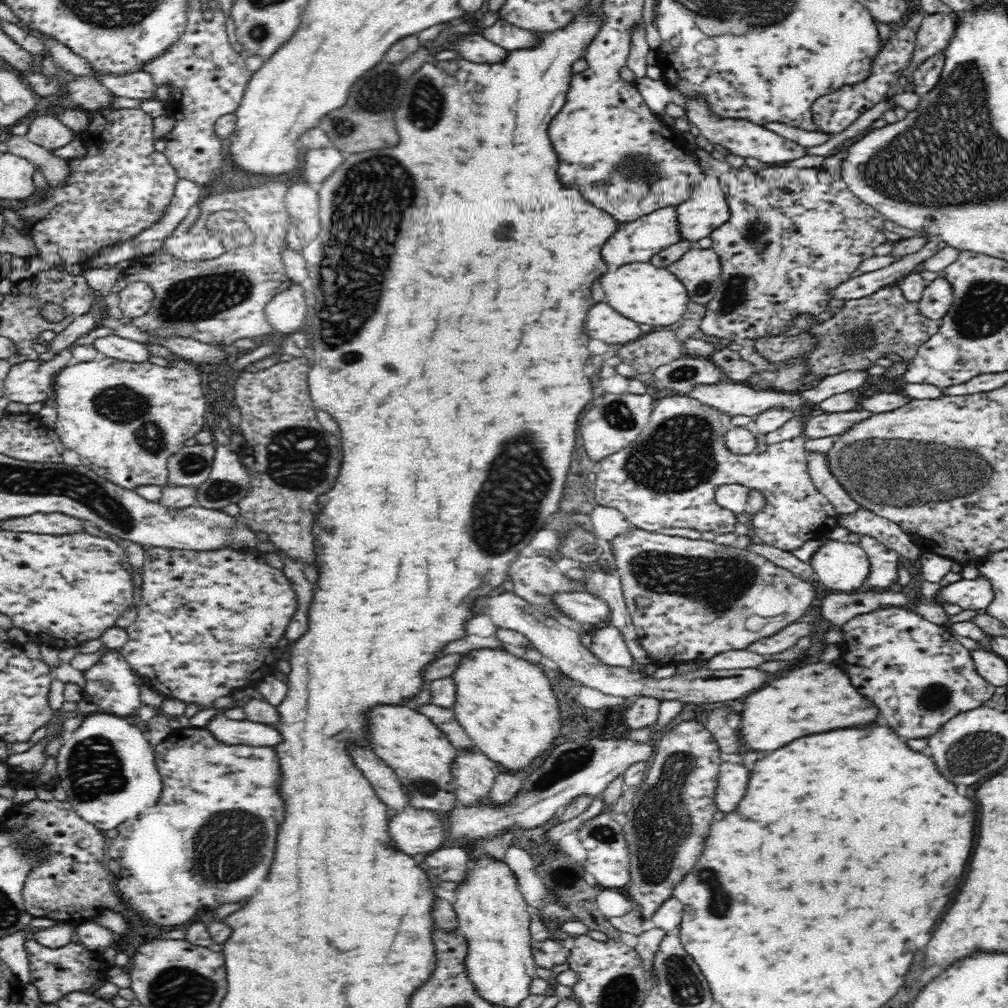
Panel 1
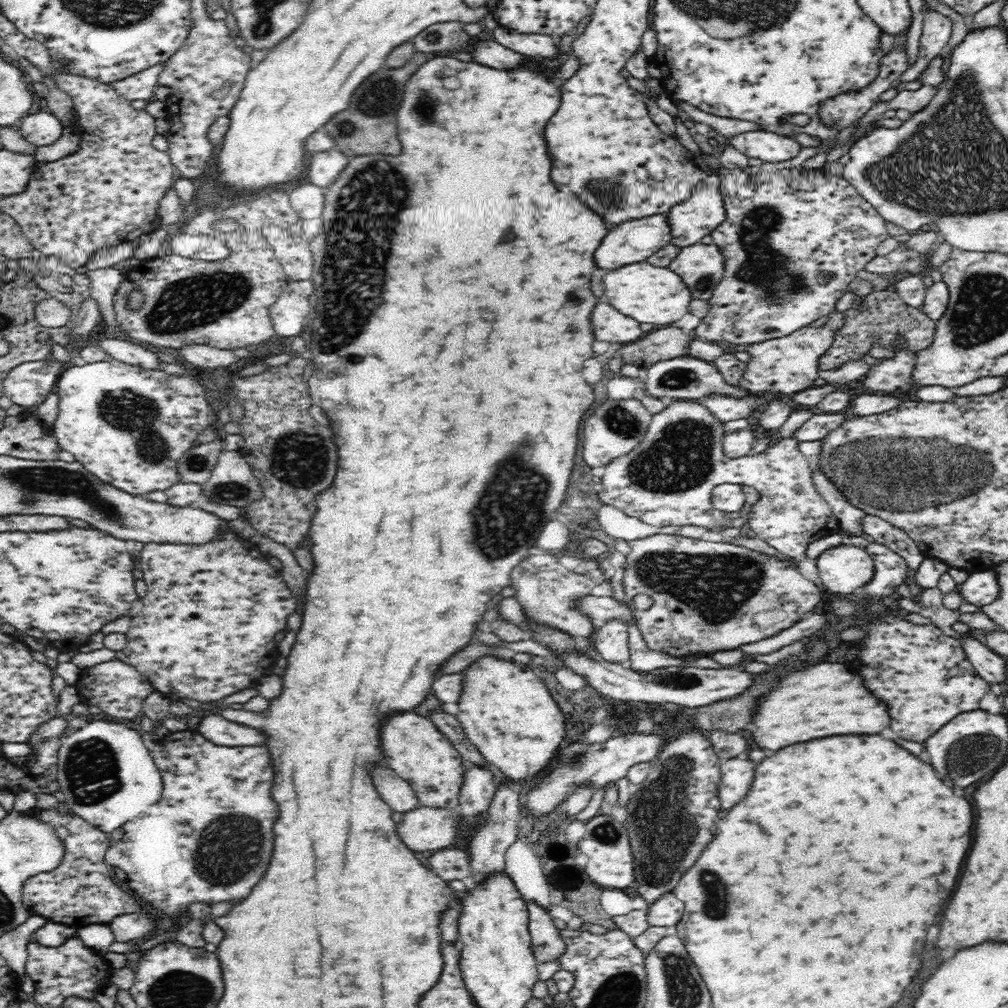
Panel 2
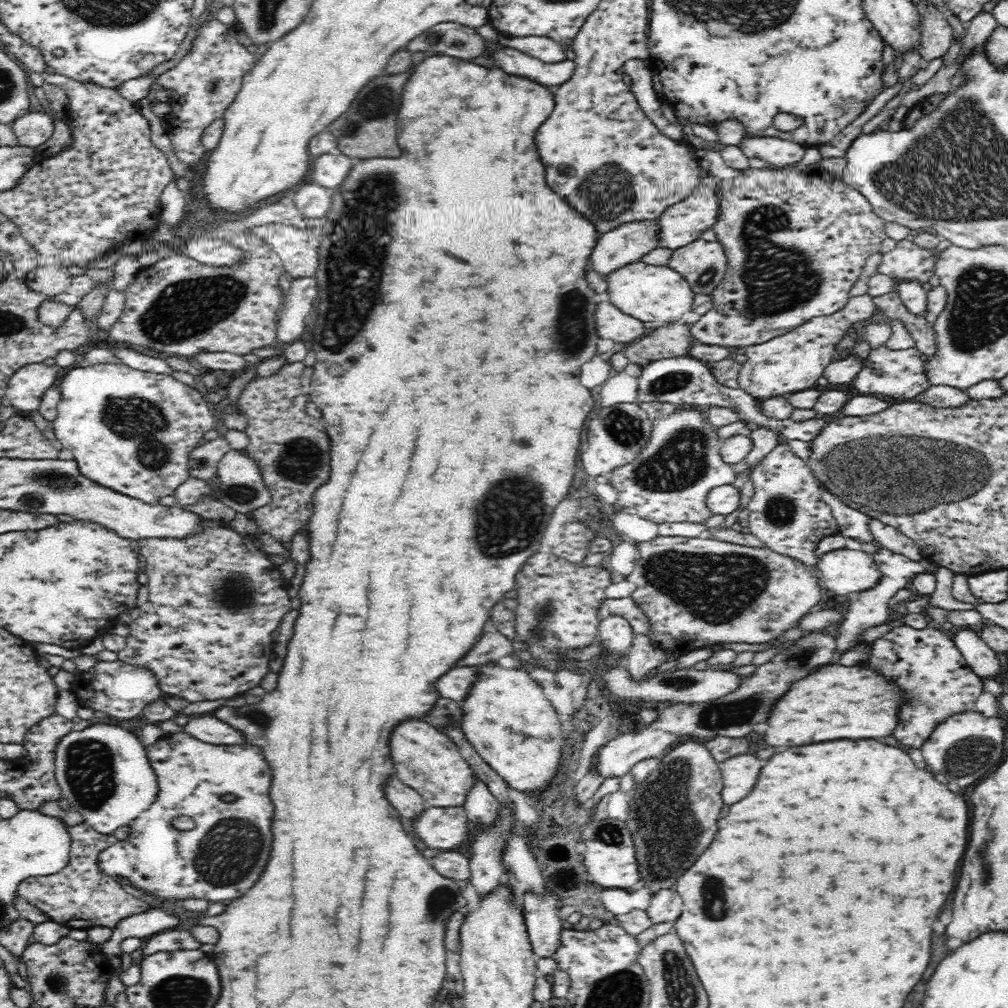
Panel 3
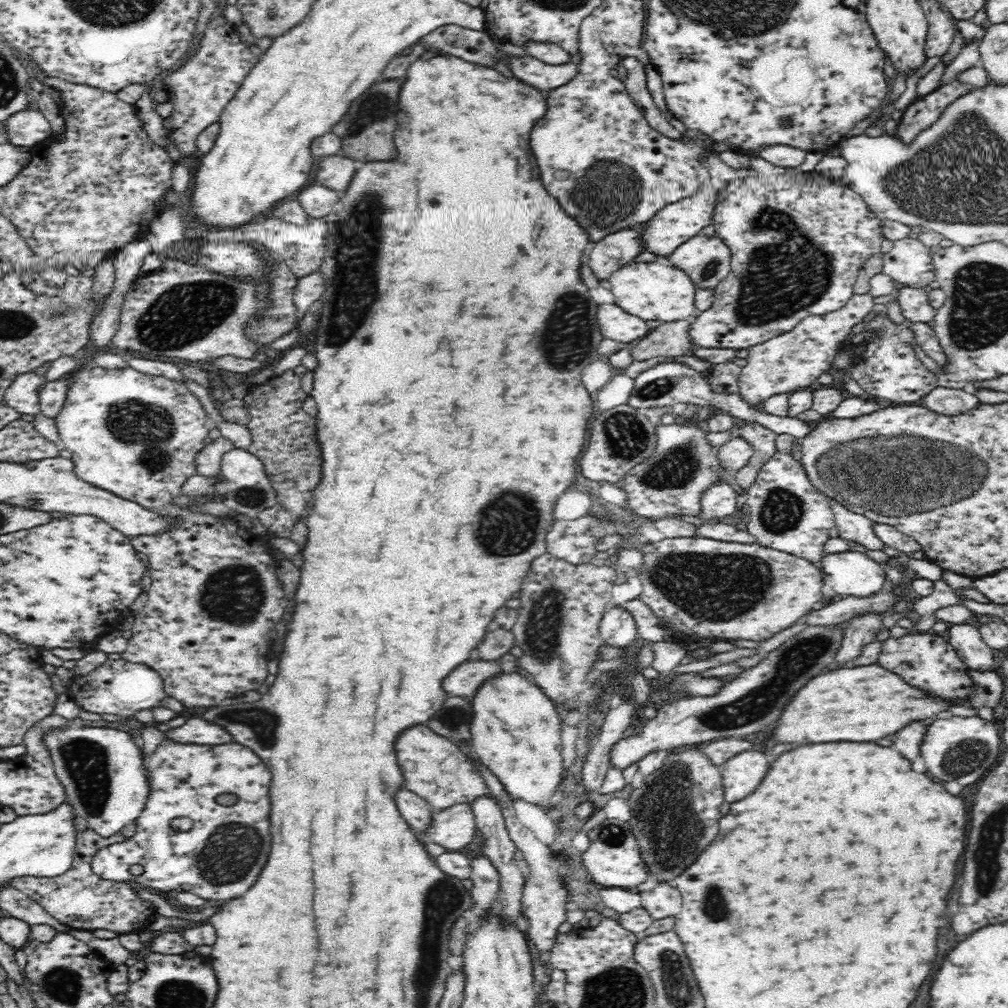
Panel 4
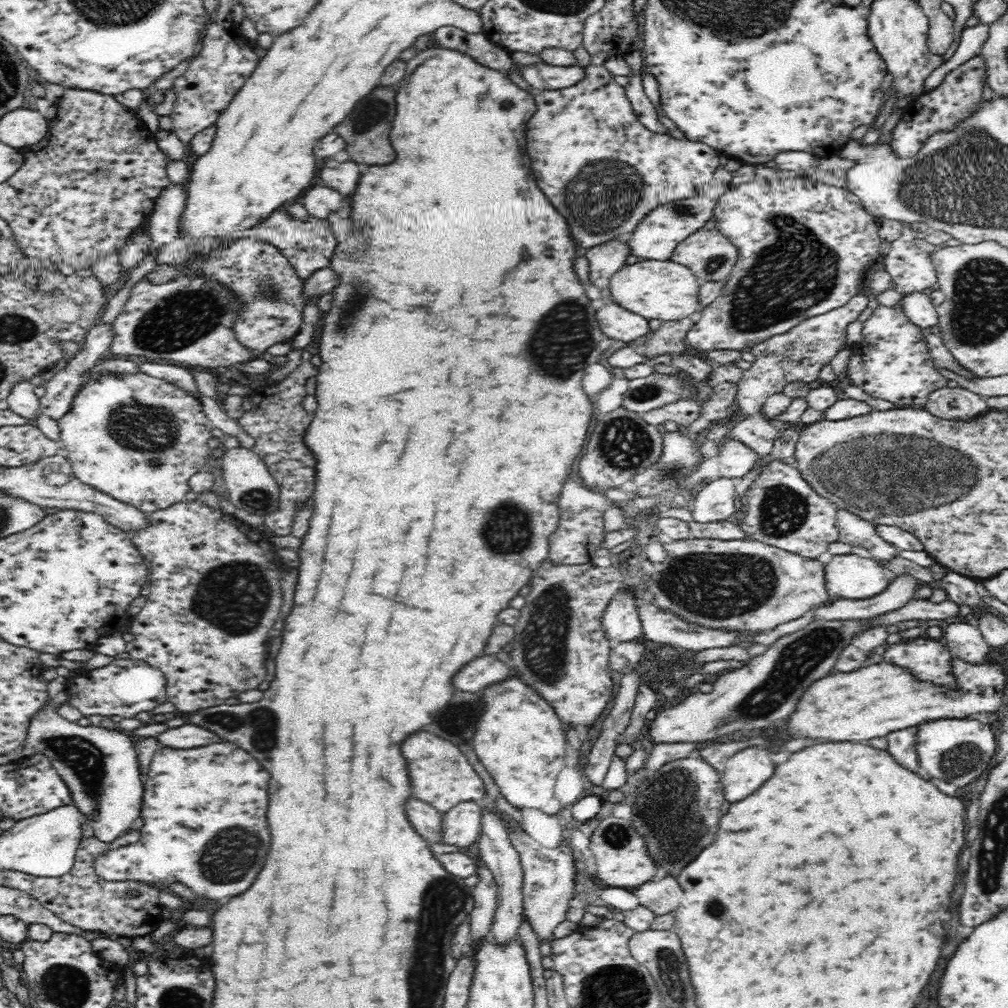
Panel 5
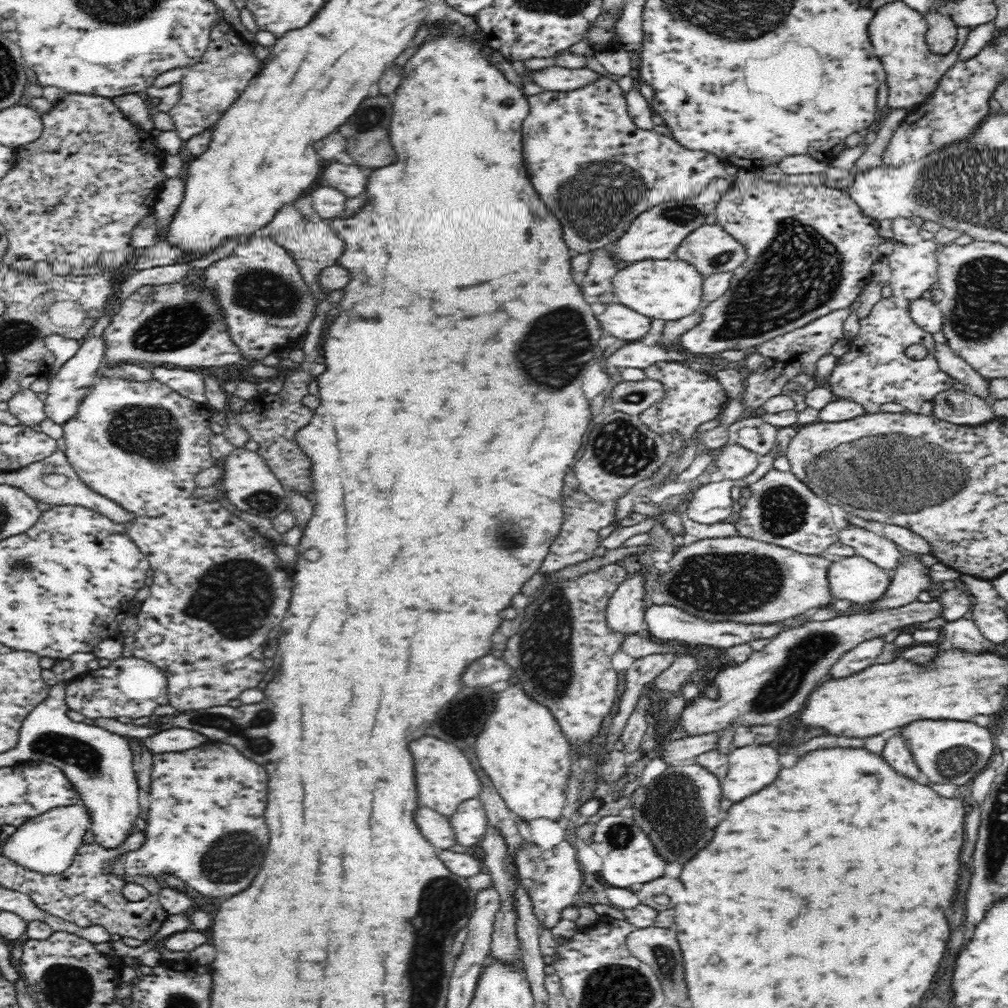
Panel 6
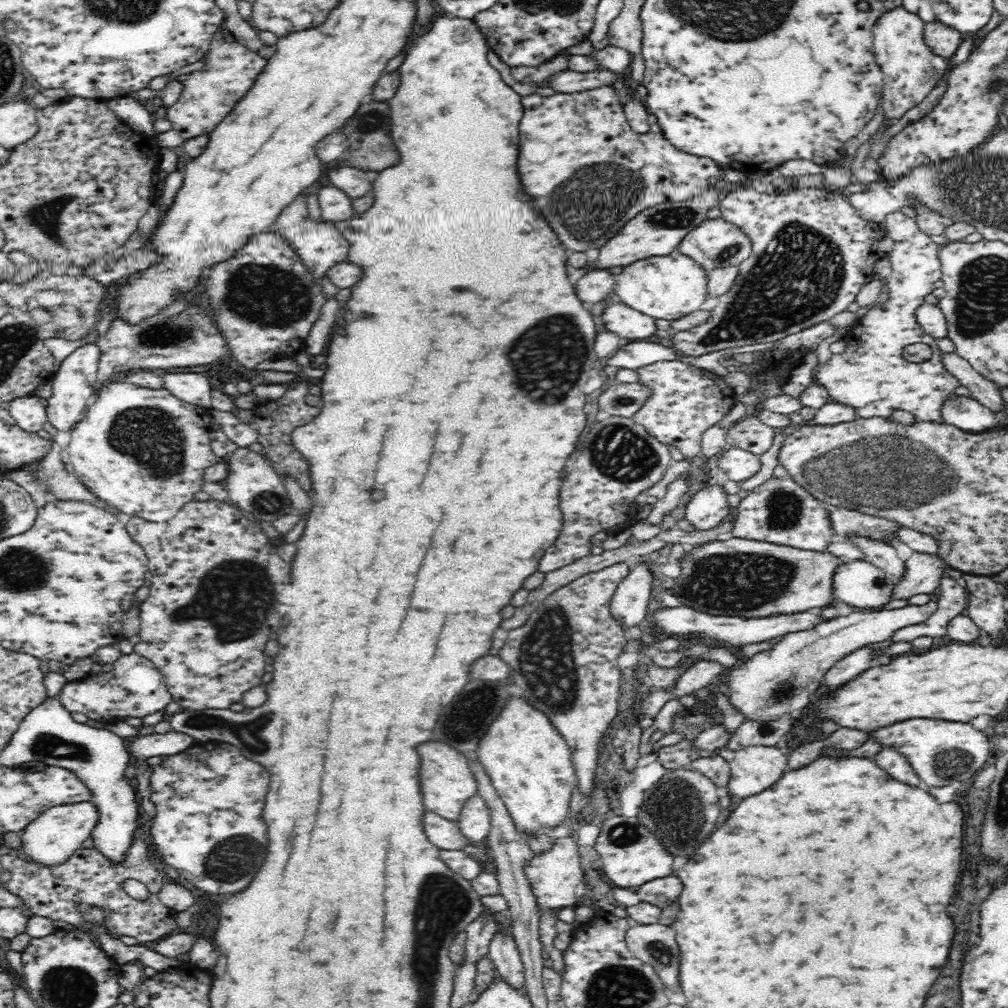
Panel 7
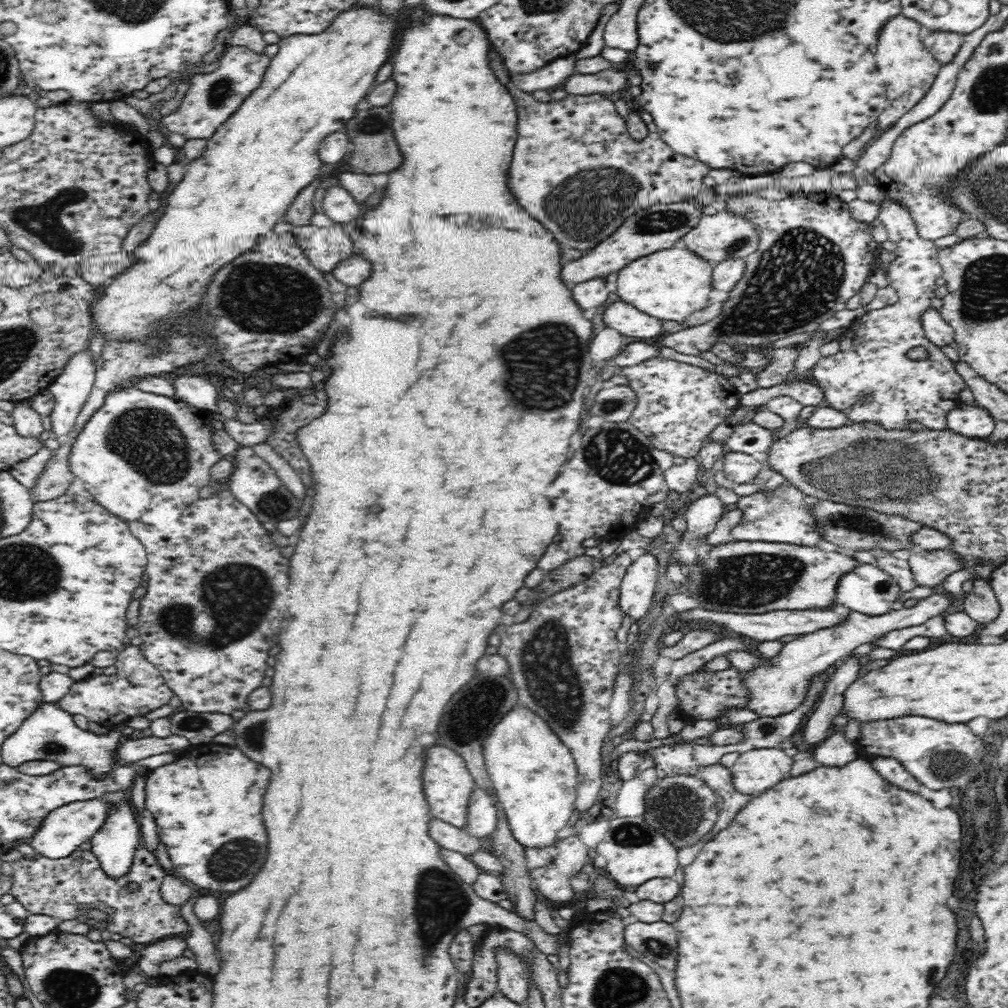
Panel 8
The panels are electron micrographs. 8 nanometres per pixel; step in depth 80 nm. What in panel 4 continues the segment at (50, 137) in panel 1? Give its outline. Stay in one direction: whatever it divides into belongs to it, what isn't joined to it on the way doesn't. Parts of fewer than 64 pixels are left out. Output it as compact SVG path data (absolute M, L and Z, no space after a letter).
M24 109L4 123L8 142L16 146L35 148L51 134L50 123L40 111Z

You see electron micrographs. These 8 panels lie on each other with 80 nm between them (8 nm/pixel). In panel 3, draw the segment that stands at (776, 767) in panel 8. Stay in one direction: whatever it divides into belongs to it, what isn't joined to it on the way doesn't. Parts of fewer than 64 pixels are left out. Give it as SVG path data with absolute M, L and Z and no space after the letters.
M742 753L719 762L723 778L721 797L726 806L742 800L754 788L760 768L766 762L750 753Z

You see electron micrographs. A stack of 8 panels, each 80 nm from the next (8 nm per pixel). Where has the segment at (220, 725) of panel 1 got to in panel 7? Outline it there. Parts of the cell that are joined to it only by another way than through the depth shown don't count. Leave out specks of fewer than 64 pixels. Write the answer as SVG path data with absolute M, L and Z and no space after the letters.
M171 730L165 733L140 735L127 749L134 758L147 760L150 757L170 756L170 754L184 752L194 744L198 742L189 734Z

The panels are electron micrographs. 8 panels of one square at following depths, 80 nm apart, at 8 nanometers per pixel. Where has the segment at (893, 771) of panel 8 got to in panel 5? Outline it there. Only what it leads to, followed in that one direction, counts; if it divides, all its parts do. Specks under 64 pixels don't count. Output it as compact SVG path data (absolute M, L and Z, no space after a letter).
M914 726L887 734L885 736L888 740L887 751L896 759L898 764L928 780L930 775L927 772L922 772L922 769L918 770L921 764L915 747L917 732L917 726Z

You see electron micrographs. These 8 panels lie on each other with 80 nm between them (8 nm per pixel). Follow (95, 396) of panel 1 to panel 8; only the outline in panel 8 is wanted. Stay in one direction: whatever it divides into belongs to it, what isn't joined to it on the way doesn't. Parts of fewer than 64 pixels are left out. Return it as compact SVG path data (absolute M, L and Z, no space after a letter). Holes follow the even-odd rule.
M132 383L111 391L104 405L90 416L84 429L73 438L68 456L69 469L82 480L84 490L90 492L94 501L114 516L155 526L164 526L167 520L178 520L188 506L199 500L200 489L211 483L210 468L224 458L212 447L212 426L207 423L200 428L200 418L194 412L208 413L174 397L142 391ZM196 448L204 448L202 452L206 452L206 458L196 458Z

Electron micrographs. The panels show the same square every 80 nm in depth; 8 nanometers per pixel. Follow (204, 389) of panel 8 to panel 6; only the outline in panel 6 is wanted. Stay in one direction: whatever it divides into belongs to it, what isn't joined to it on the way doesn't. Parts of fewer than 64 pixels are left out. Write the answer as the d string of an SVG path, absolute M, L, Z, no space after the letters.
M152 366L149 368L153 378L164 384L168 384L174 391L180 395L202 404L207 405L207 399L204 395L203 376L197 371L190 371L179 367Z

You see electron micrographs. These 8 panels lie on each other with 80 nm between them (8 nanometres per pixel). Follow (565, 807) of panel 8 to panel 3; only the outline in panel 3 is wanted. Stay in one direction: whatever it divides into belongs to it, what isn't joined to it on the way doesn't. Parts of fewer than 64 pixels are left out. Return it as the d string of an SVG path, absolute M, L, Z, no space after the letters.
M486 662L478 665L478 676L468 692L468 696L461 701L460 707L464 711L461 728L469 743L476 752L514 789L528 794L544 792L558 770L558 761L564 746L564 737L560 730L558 712L552 708L553 704L546 698L542 685L528 675L528 668L505 668L496 662Z

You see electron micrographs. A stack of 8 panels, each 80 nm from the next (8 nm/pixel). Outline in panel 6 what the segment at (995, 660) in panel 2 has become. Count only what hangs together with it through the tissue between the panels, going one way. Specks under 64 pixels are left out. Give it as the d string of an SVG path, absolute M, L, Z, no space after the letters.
M961 618L948 621L940 630L941 639L949 645L947 650L962 649L972 655L986 651L982 645L985 641L984 636L973 620Z

